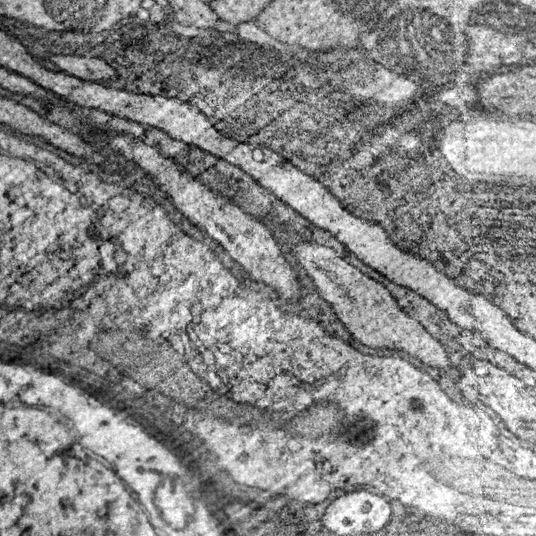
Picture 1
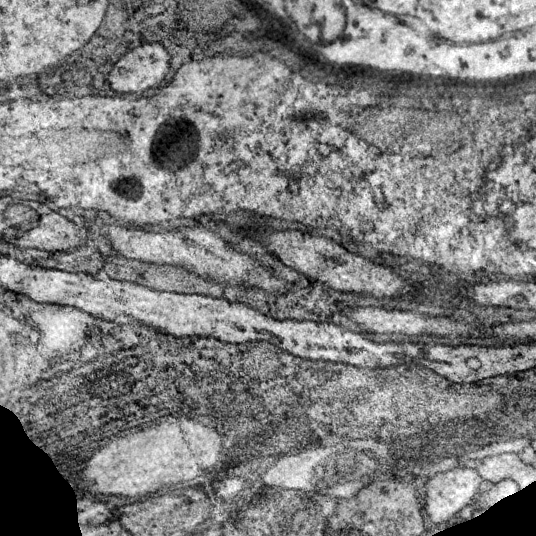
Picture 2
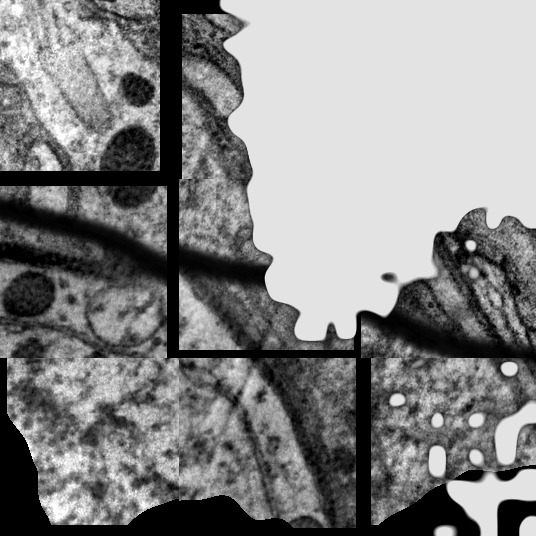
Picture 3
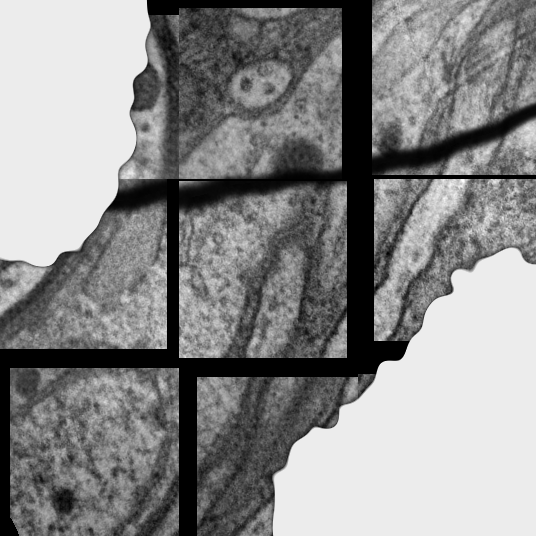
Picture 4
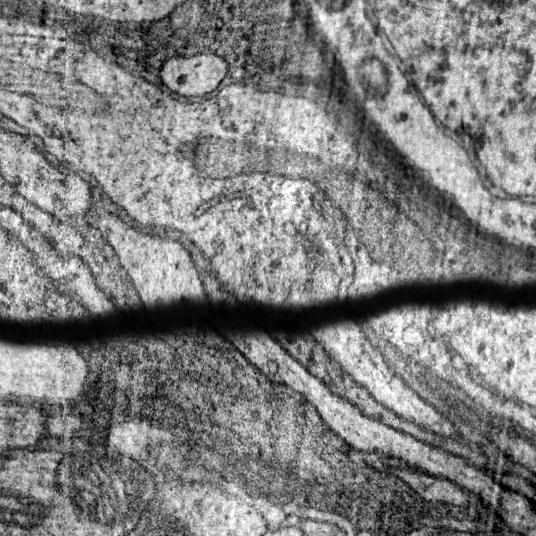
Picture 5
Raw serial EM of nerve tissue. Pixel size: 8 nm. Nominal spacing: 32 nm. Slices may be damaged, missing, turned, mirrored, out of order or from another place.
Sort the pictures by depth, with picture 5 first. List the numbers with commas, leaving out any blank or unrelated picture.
5, 1, 4, 2, 3

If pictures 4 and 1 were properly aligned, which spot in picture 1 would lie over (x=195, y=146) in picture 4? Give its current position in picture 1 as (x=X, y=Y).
(x=276, y=493)

